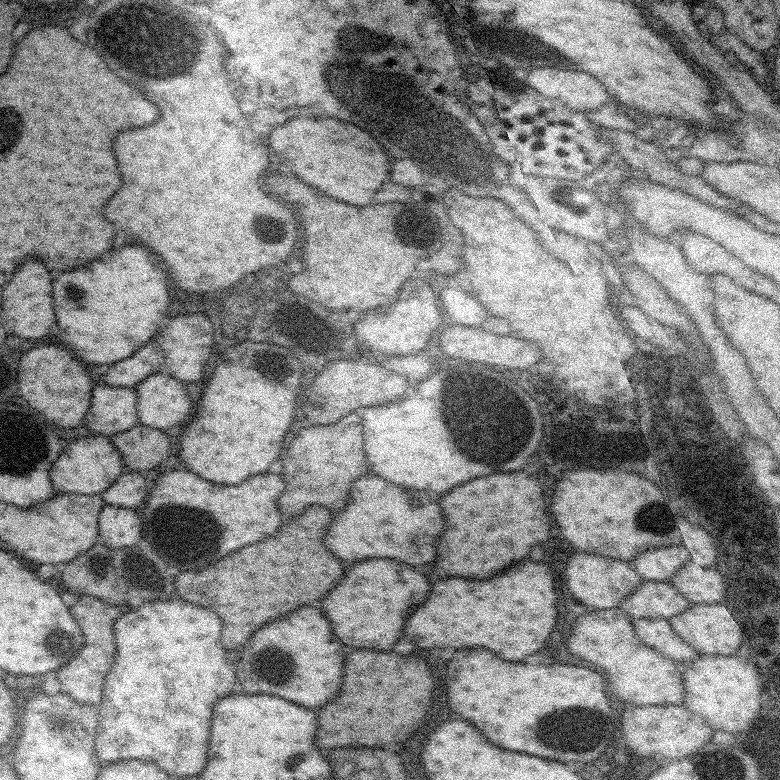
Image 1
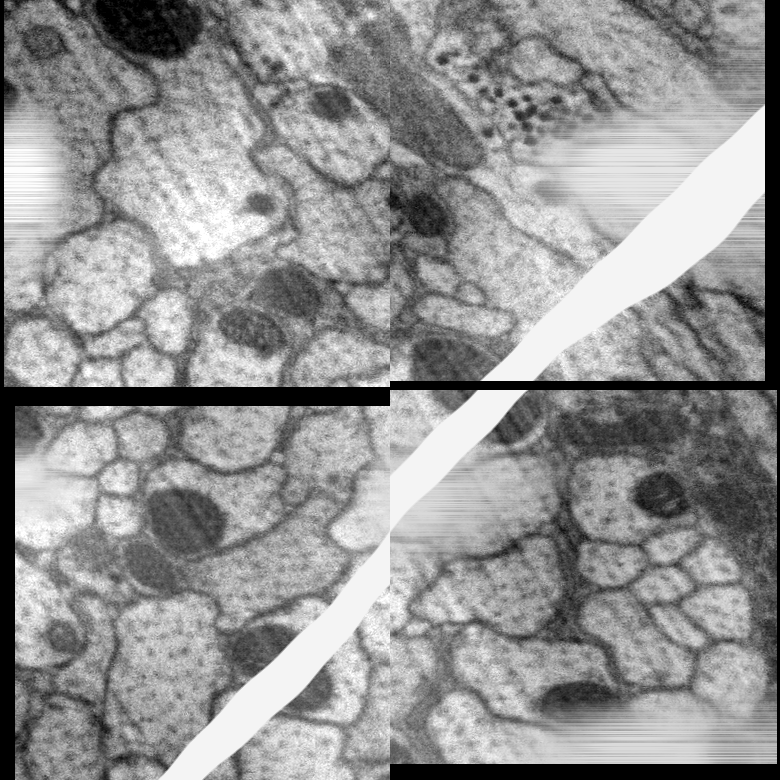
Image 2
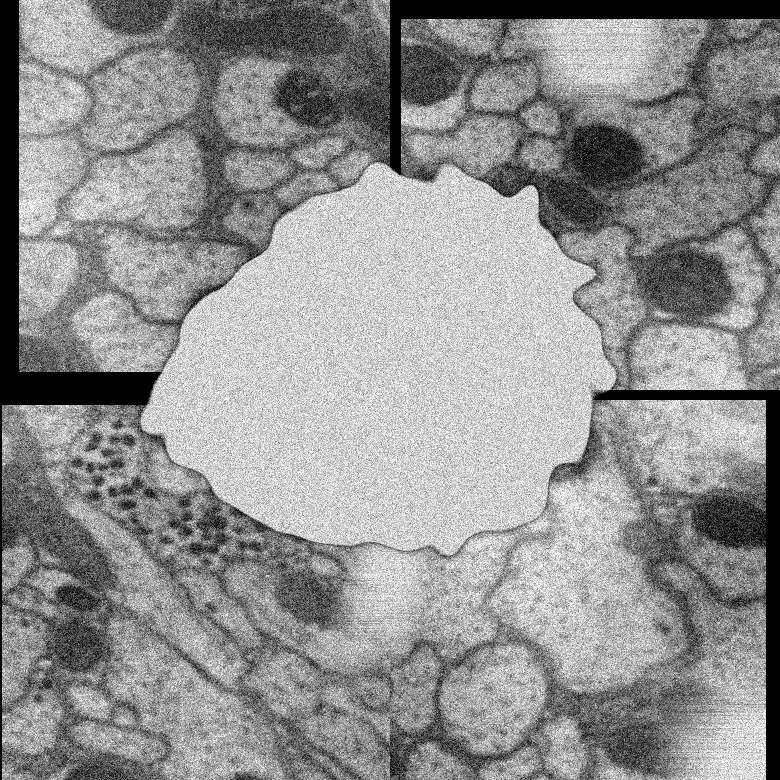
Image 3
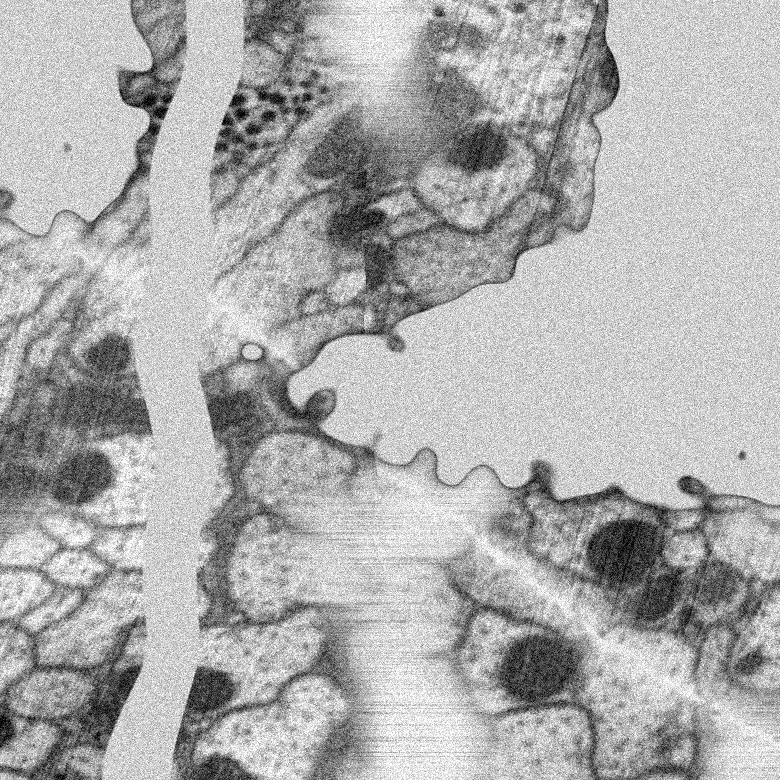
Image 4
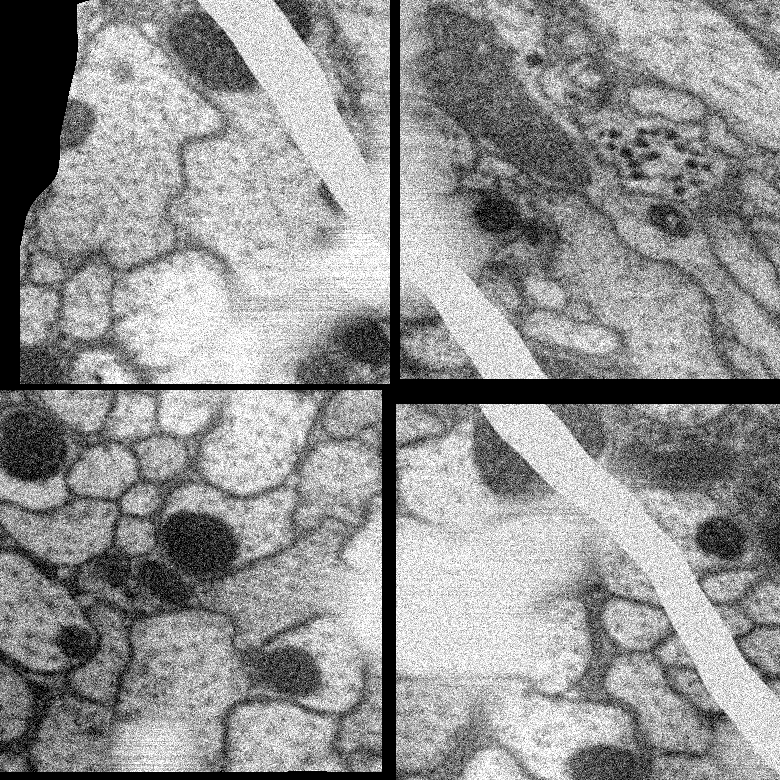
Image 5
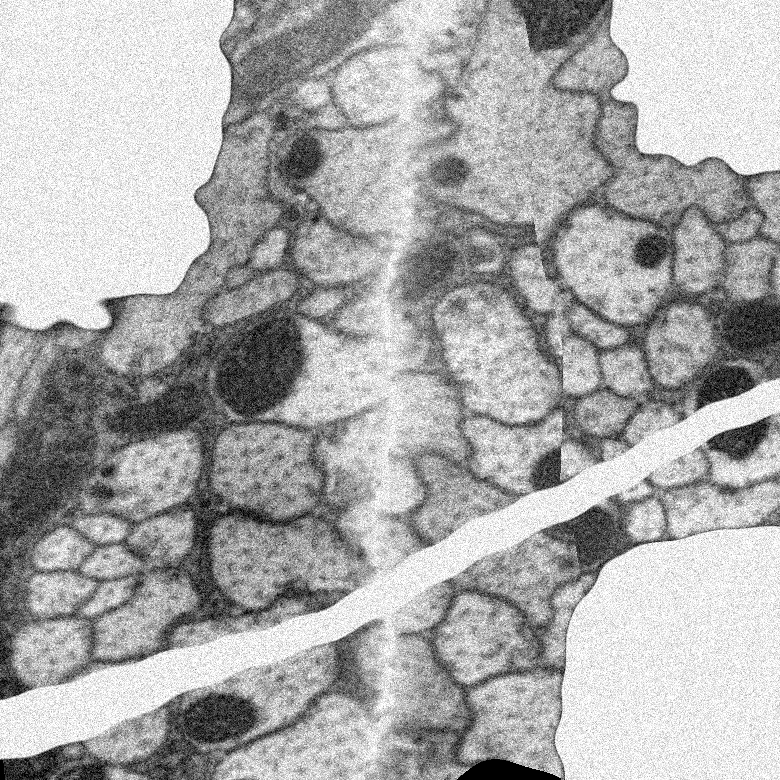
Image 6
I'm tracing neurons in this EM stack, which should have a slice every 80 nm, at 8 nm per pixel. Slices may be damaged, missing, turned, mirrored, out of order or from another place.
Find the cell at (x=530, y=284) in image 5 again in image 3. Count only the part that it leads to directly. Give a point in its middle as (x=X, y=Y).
(x=92, y=704)

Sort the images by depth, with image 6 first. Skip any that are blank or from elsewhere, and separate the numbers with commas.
6, 1, 5, 2, 4, 3

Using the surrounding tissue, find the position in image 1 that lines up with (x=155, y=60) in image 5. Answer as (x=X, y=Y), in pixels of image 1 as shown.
(x=89, y=60)

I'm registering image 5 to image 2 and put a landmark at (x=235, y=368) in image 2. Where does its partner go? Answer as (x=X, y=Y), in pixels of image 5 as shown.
(x=272, y=413)

